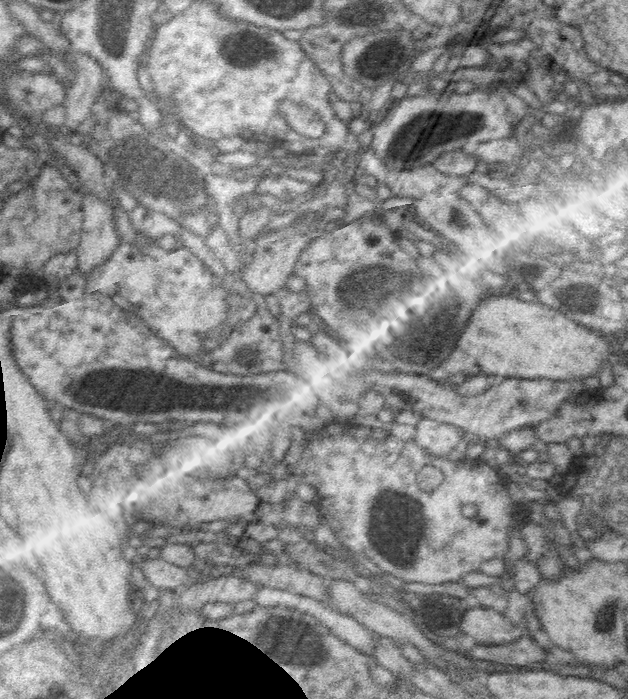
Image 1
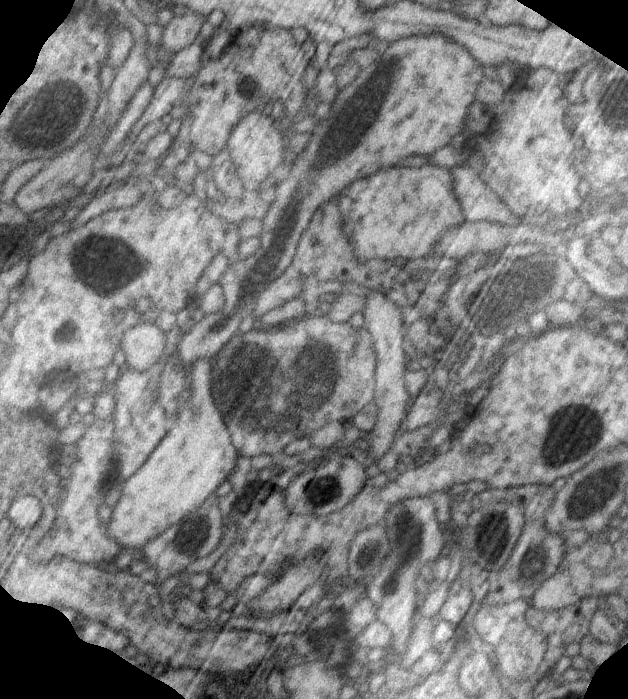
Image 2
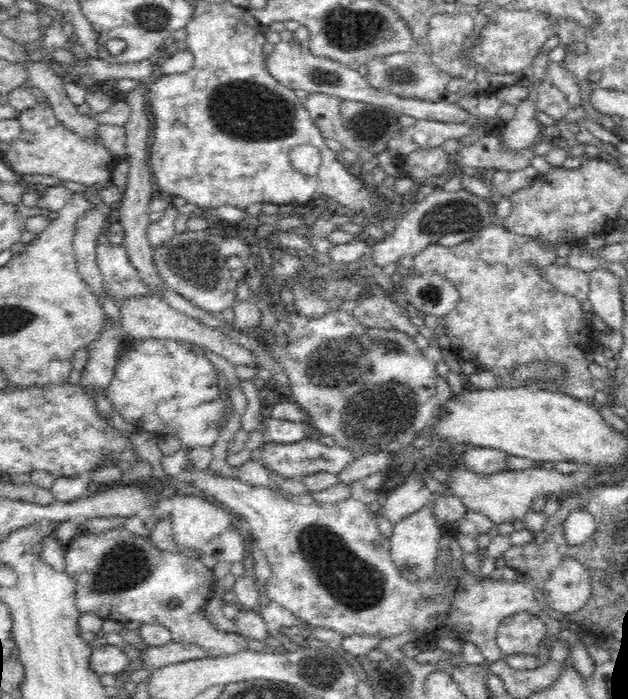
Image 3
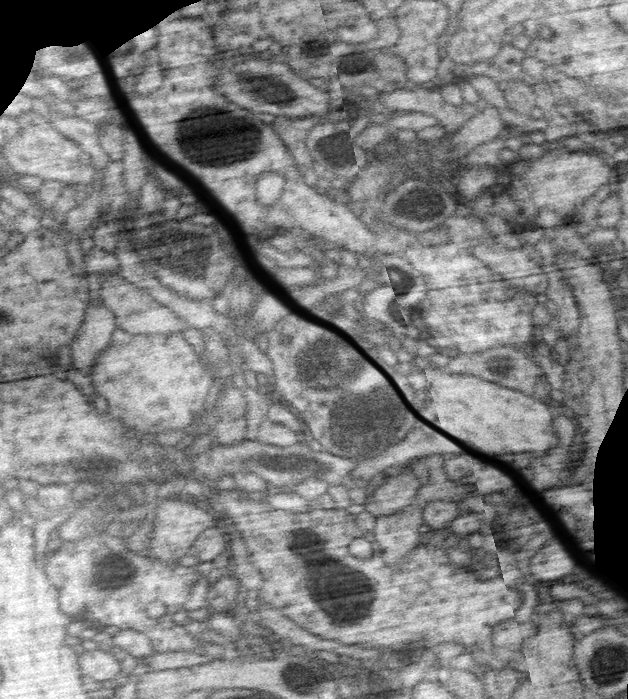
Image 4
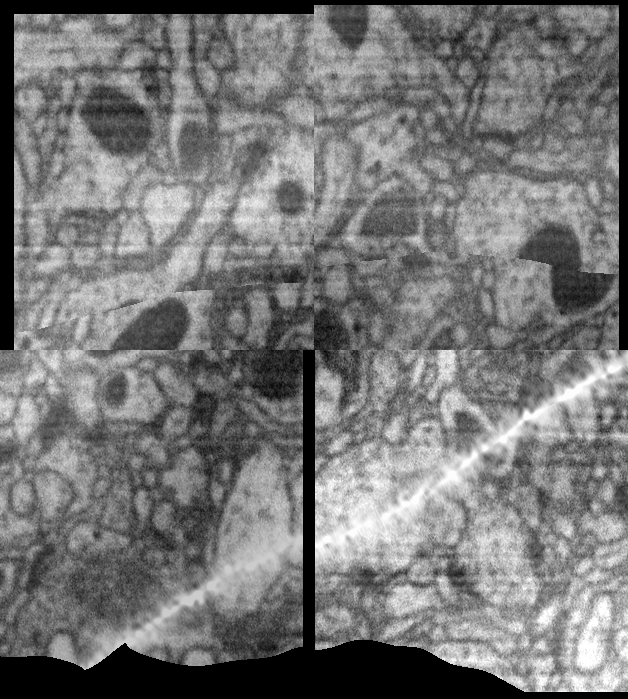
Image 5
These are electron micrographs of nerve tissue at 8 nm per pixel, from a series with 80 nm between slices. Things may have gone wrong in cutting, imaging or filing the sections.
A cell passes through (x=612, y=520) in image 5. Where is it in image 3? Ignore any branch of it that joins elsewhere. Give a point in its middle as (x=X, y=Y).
(x=525, y=128)

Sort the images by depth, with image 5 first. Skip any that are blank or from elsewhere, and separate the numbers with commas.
5, 3, 4, 2, 1

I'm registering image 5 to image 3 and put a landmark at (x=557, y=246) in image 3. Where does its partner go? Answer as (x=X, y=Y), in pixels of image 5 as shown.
(x=460, y=545)

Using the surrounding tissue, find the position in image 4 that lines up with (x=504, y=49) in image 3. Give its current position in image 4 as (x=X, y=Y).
(x=475, y=35)

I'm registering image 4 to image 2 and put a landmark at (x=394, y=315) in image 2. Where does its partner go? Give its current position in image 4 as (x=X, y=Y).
(x=240, y=320)

